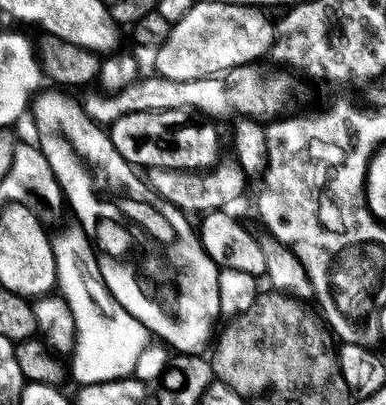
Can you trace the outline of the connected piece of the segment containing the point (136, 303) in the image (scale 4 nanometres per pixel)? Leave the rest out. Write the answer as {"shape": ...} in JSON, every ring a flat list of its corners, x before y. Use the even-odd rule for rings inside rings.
{"shape":[[42,91,35,96,32,102,32,117,34,113,34,125,38,128,38,138,36,144,41,149,44,156,47,157,48,163,54,172,54,178,58,181,59,187,62,189,65,200,78,216,77,222,82,227,83,231,92,238,93,244,97,249,100,271,103,272,104,283,107,284,108,290,115,296,116,303,120,303,120,307,124,307,124,311,128,311,128,315,132,315,136,319,140,319,140,323,144,323,144,327,151,333,159,342,170,346,177,354,180,355,202,355,211,348,212,340,210,336,214,333,214,324,220,321,222,312,220,311,220,272,218,265,208,255,208,251,204,251,202,239,197,228,190,226,191,218,186,213,178,209,172,203,166,201,156,194,147,185,147,182,140,176,139,170,133,165,129,165,124,159,124,155,120,155,120,151,116,151,116,147,112,143,109,132,97,121,91,119,85,111,81,100,73,101,69,97,69,92,58,91,62,93,46,93]]}

